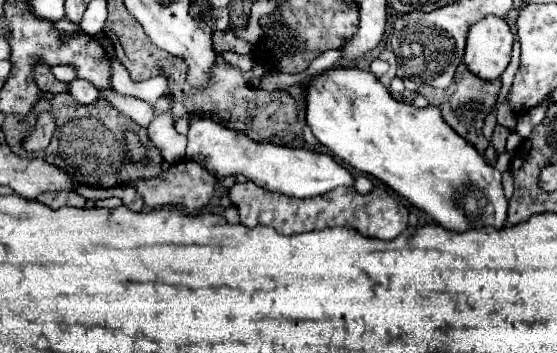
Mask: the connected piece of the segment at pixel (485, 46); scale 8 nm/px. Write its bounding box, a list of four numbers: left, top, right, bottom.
[464,16,514,82]

